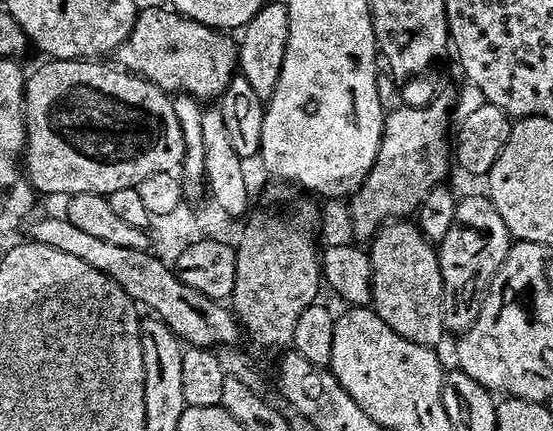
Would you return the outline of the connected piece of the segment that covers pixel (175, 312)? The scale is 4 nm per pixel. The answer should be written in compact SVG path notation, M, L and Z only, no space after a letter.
M65 216L39 218L35 223L33 222L30 223L30 226L32 225L30 237L34 241L41 244L49 244L49 248L58 248L60 252L69 252L69 256L77 256L77 260L85 260L85 264L90 264L92 268L97 268L97 272L109 276L109 280L113 280L118 284L131 297L132 302L140 307L148 306L151 309L148 311L166 324L184 343L204 348L234 347L238 343L241 327L234 313L222 301L197 292L197 288L189 288L189 284L185 284L180 280L175 275L174 269L168 263L162 262L161 259L155 257L150 249L120 248L117 244L108 244L105 240L97 239L82 231L81 228L69 224L69 220Z

